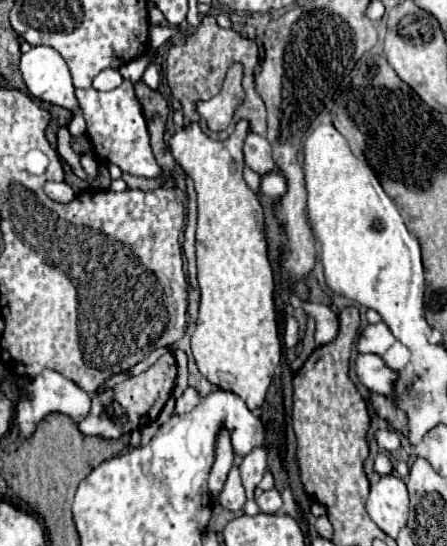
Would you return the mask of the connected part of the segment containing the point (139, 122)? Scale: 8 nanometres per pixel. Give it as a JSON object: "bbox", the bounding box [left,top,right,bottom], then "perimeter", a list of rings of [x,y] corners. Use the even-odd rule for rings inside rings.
{"bbox":[75,81,163,179],"perimeter":[[[123,81],[117,89],[101,93],[93,87],[89,89],[77,89],[75,97],[79,101],[79,109],[87,123],[87,135],[93,145],[97,161],[103,159],[107,163],[117,165],[123,173],[139,175],[147,179],[163,179],[163,169],[157,165],[151,145],[149,145],[149,133],[147,123],[141,113],[141,105],[133,93],[133,83]]]}

